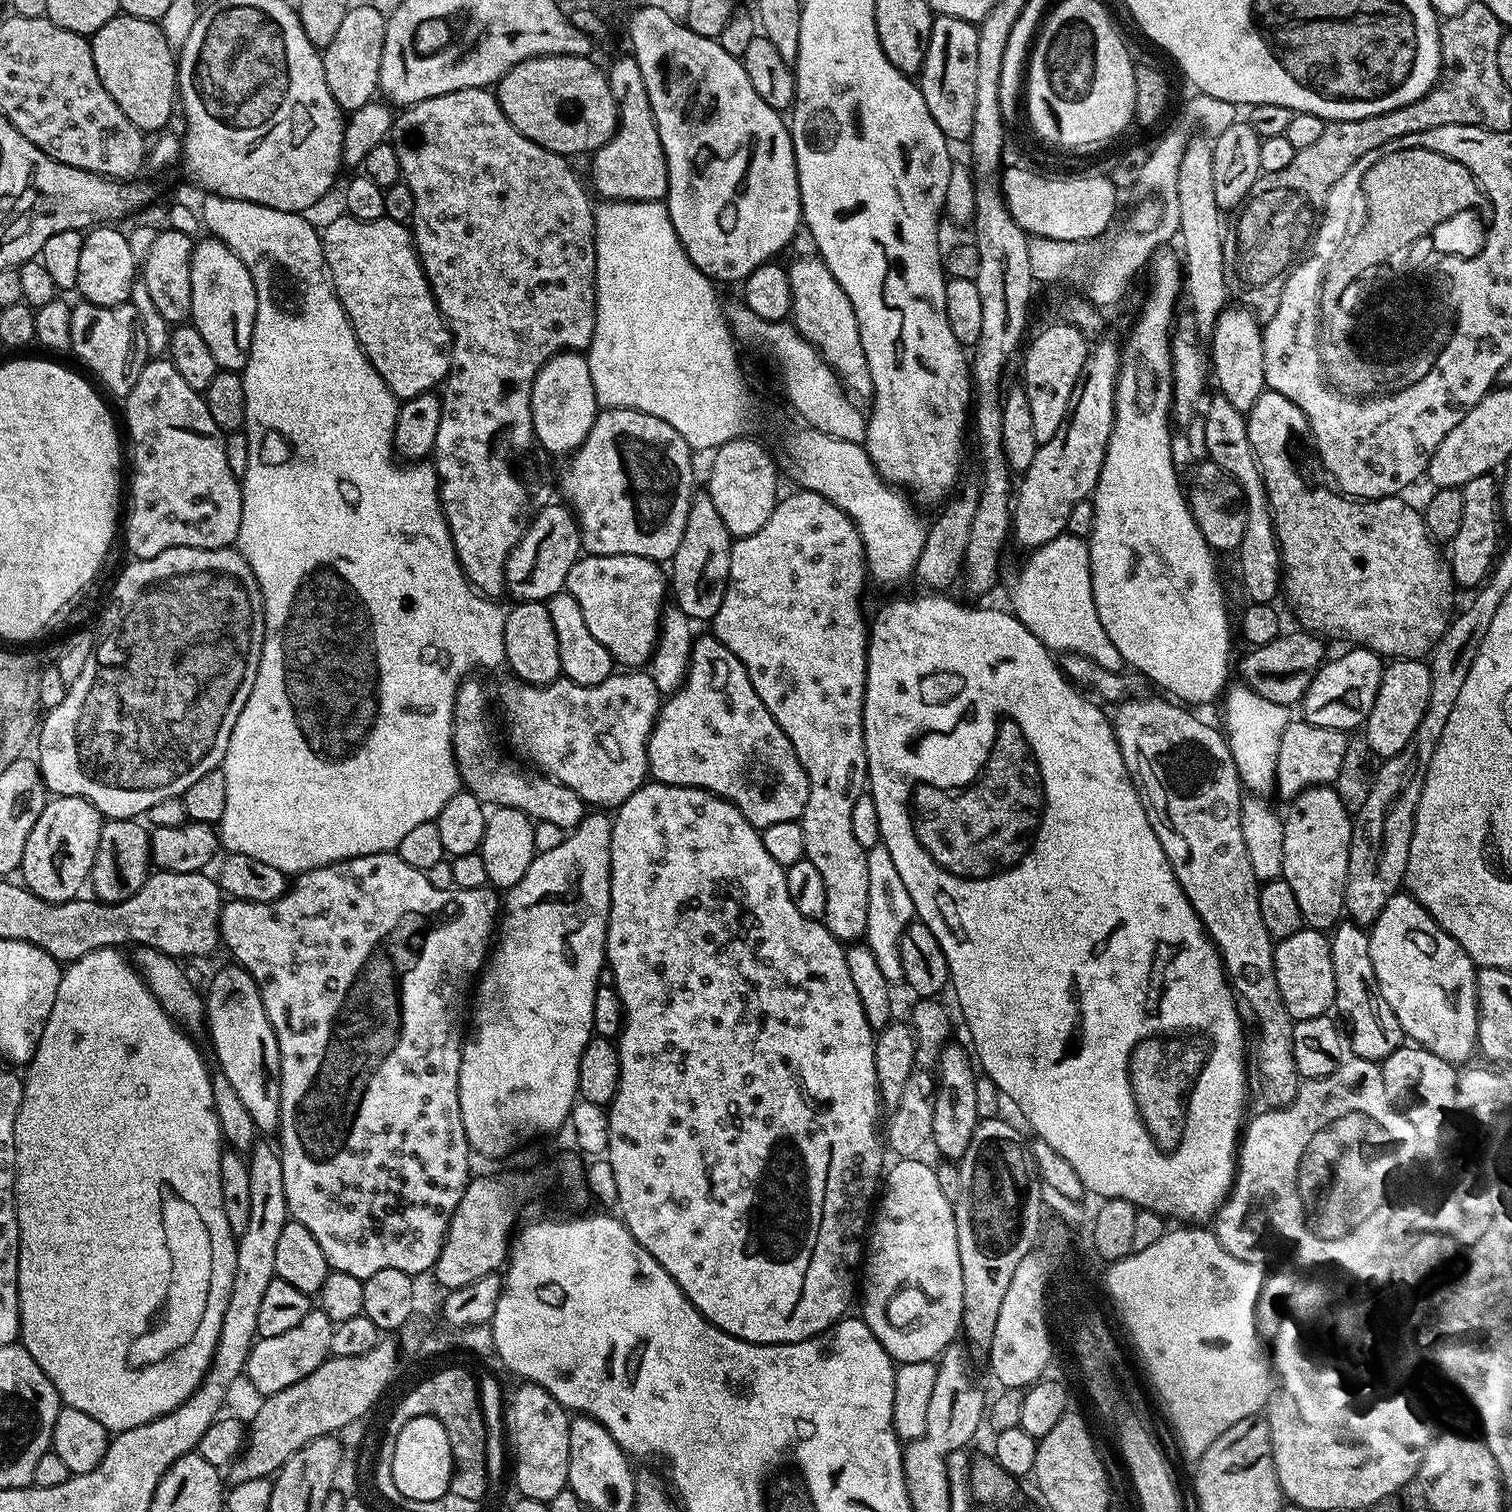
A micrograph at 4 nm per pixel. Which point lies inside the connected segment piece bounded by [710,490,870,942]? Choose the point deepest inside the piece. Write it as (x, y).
(791, 613)

